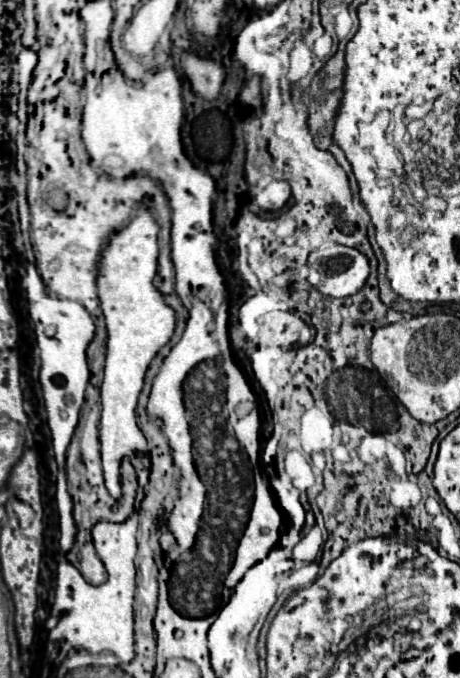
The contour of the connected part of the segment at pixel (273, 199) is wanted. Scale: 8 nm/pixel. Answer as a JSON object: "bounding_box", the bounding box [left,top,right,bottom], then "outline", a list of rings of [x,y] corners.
{"bounding_box":[255,180,291,212],"outline":[[[283,180],[271,182],[265,190],[261,190],[261,192],[255,196],[259,208],[261,208],[261,210],[269,210],[269,212],[281,210],[281,208],[287,204],[289,198],[291,198],[291,188],[289,188],[289,184],[283,182]]]}

